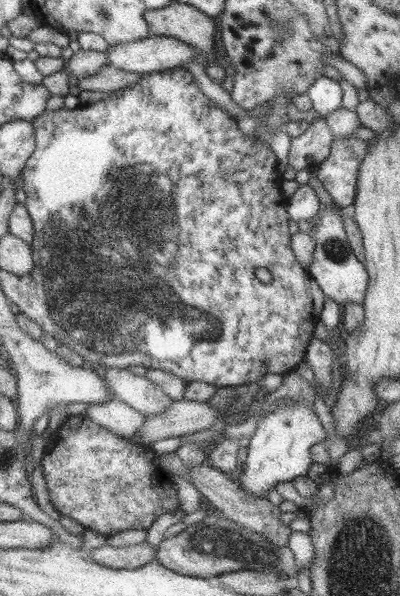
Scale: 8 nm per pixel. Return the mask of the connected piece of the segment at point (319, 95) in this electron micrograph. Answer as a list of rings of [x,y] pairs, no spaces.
[[[323,76],[315,79],[305,95],[311,101],[312,109],[323,119],[341,107],[341,89],[333,79]]]

